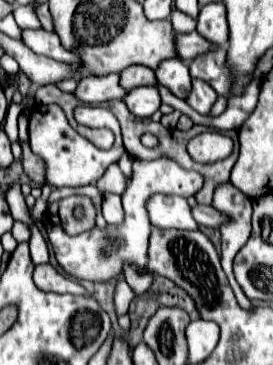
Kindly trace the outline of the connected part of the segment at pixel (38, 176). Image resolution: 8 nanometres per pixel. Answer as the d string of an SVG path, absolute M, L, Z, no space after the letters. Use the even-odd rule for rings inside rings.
M22 144L22 150L24 150L24 154L22 154L22 166L24 166L26 174L32 178L34 184L42 186L44 184L44 178L42 178L44 176L44 164L42 164L42 160L38 156L34 156L34 152L30 150L28 144Z

